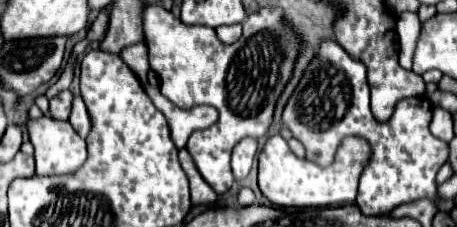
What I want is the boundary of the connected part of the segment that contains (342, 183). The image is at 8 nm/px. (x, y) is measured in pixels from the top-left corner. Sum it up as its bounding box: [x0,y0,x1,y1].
[258,134,372,208]

